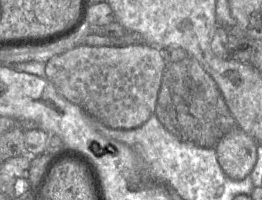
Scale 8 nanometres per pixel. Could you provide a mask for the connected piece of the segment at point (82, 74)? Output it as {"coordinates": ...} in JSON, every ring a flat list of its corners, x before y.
{"coordinates":[[82,44,47,61,45,78,53,83,61,96,104,125,113,129,134,129,154,113,165,65,160,49,149,44,111,47]]}

